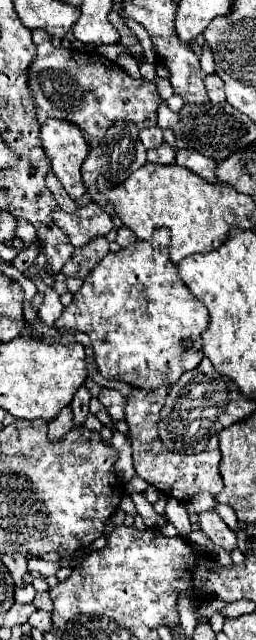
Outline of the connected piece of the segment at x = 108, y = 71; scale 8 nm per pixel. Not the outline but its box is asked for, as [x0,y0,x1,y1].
[28,29,162,147]

